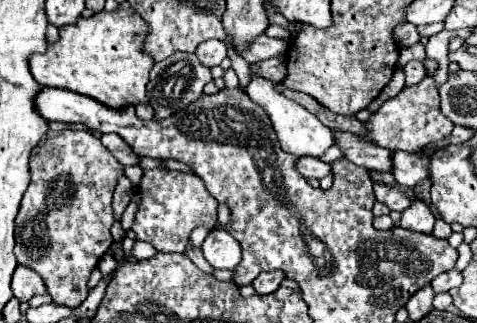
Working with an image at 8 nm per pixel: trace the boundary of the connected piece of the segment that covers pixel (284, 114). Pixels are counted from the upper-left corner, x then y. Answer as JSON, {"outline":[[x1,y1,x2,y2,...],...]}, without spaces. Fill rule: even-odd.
{"outline":[[256,75,250,85,246,87,246,93,266,109,266,113,270,115,272,119,272,125,274,125,274,131,278,135,278,141,280,141,280,147,290,153,290,155,296,155,296,157,320,157,332,143,334,143,334,131,322,125,316,115,308,113,304,107,300,107,296,101,290,101,286,99,278,89,276,89,276,83,270,81,270,79,264,79,260,75]]}

